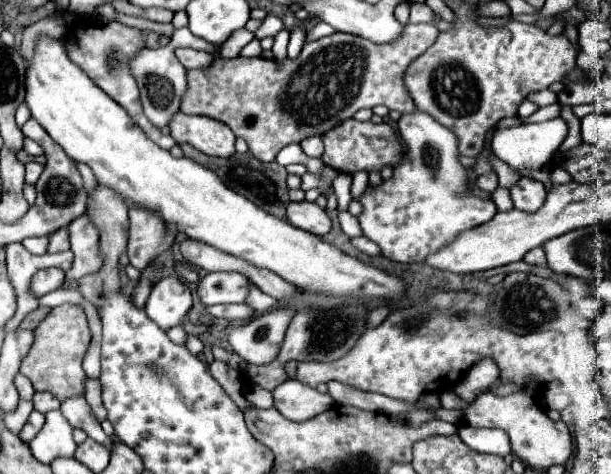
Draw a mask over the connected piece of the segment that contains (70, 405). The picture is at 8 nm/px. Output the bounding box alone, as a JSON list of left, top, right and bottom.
[61,395,111,449]

